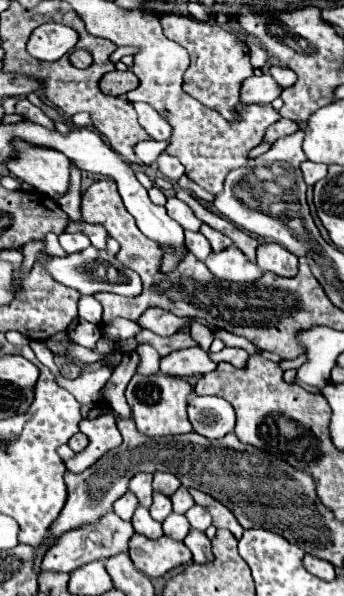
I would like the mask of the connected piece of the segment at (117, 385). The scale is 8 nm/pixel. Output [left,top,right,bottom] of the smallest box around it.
[100,351,138,419]

